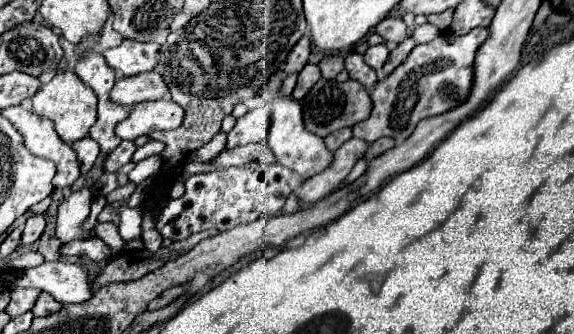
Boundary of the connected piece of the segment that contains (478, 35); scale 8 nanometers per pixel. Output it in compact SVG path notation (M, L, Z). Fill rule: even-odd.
M475 28L469 34L459 36L455 42L447 42L443 36L437 36L433 42L417 44L391 76L377 82L371 92L373 112L365 122L353 126L353 136L369 144L381 136L391 136L395 142L403 142L411 136L419 120L443 114L465 102L473 80L475 50L483 44L487 34L487 28Z

